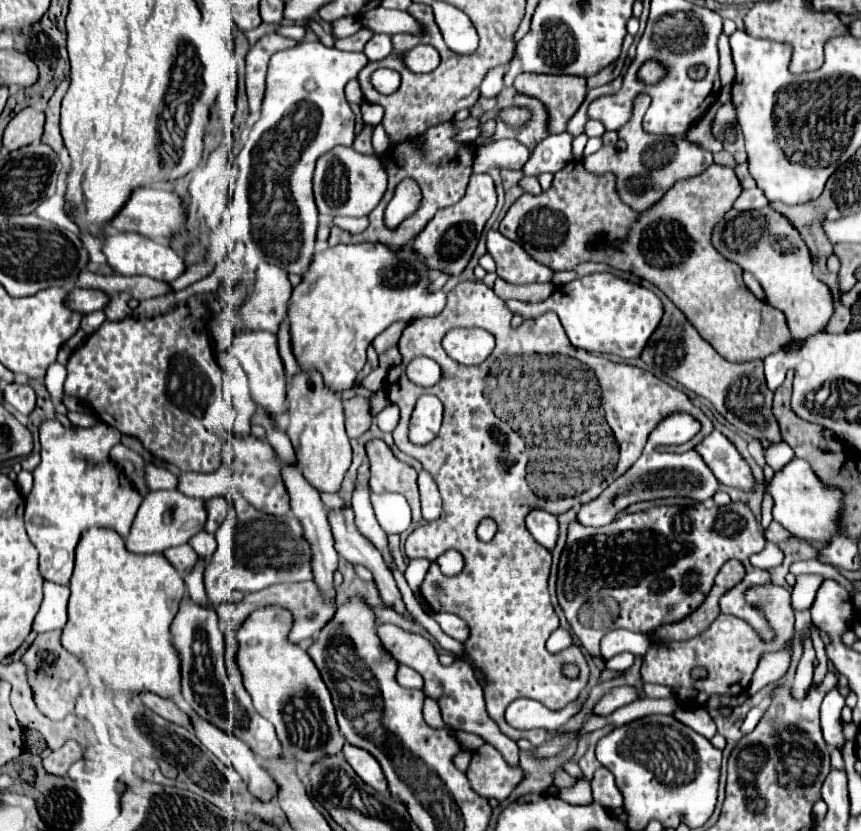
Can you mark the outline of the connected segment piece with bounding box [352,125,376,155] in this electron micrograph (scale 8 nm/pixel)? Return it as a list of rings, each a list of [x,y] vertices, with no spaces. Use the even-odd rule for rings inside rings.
[[[364,125],[362,131],[356,135],[352,147],[354,147],[358,153],[370,153],[370,155],[376,155],[374,151],[370,151],[372,147],[370,147],[370,143],[368,143],[368,133],[372,133],[372,127],[370,127],[370,125]]]

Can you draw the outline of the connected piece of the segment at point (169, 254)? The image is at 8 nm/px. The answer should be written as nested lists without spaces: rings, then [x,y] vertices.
[[[116,233],[106,237],[102,253],[106,255],[108,265],[120,273],[120,275],[146,275],[146,277],[154,277],[158,281],[174,281],[178,275],[184,273],[184,261],[178,253],[174,253],[170,247],[160,245],[150,241],[148,237],[142,237],[138,233]]]

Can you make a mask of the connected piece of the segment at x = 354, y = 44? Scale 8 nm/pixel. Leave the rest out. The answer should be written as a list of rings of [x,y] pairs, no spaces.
[[[360,29],[358,33],[354,33],[354,35],[350,35],[350,37],[344,37],[344,39],[336,39],[336,49],[340,49],[340,51],[362,51],[364,49],[364,45],[366,45],[366,41],[372,37],[374,33],[372,31],[368,31],[368,29]]]

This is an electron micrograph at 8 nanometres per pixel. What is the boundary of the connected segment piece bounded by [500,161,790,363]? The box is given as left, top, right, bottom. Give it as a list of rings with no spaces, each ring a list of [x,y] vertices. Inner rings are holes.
[[[572,161],[564,169],[560,169],[554,179],[552,187],[548,191],[542,191],[540,195],[528,195],[524,193],[520,199],[514,201],[514,205],[508,209],[506,217],[500,221],[500,231],[510,239],[518,241],[534,257],[538,263],[554,269],[554,271],[566,271],[574,269],[578,263],[594,261],[594,263],[608,263],[614,269],[622,269],[626,273],[638,275],[652,285],[656,285],[668,299],[686,313],[686,319],[698,327],[698,333],[702,333],[704,341],[708,341],[724,359],[740,363],[740,361],[754,361],[764,359],[770,353],[776,353],[784,345],[790,343],[790,331],[784,319],[784,313],[770,307],[766,301],[756,299],[742,281],[742,269],[726,261],[710,243],[710,233],[718,219],[724,217],[724,213],[732,207],[734,199],[742,193],[742,187],[730,167],[712,165],[702,175],[690,177],[686,181],[680,181],[668,191],[660,201],[652,205],[648,211],[633,211],[624,205],[614,189],[614,175],[611,172],[595,175],[586,172],[580,161]],[[604,235],[604,239],[612,243],[620,243],[620,249],[630,251],[630,265],[622,261],[622,251],[608,249],[608,251],[596,251],[592,249],[590,239]]]

